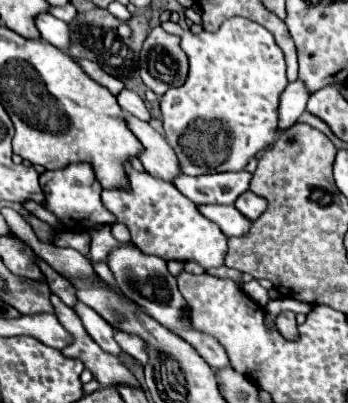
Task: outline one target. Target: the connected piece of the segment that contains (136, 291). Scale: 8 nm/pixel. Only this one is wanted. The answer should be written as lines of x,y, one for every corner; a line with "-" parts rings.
122,244
114,252
108,254
106,264
112,270
114,280
116,280
118,288
122,290
122,294
126,298
136,302
146,314
150,314
154,320
158,320
164,328
172,330
174,334
178,334
186,342
190,342
210,366
228,366
230,364
222,344
216,342
216,338
208,336
206,332
200,332
200,330
192,328
192,324
190,324
190,320
184,312
186,310
186,300
182,298
182,294
176,286
176,278
168,272
166,262
160,260
160,256
144,254
144,252
140,252
140,248
132,246
132,244

